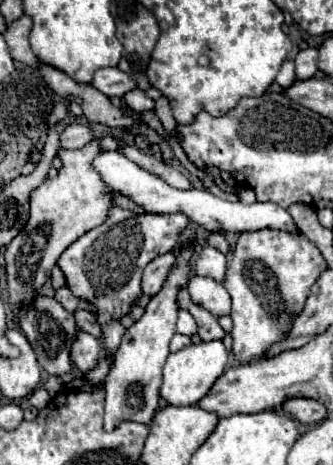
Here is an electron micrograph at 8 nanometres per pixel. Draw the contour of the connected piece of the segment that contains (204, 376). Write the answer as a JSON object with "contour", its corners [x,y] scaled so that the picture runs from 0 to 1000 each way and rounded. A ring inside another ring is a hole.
{"contour":[[[628,733],[628,738],[580,738],[532,759],[514,759],[495,789],[489,789],[489,828],[477,837],[477,849],[508,871],[592,871],[628,837],[646,828],[646,819],[676,802],[682,794],[682,755],[664,733]]]}

